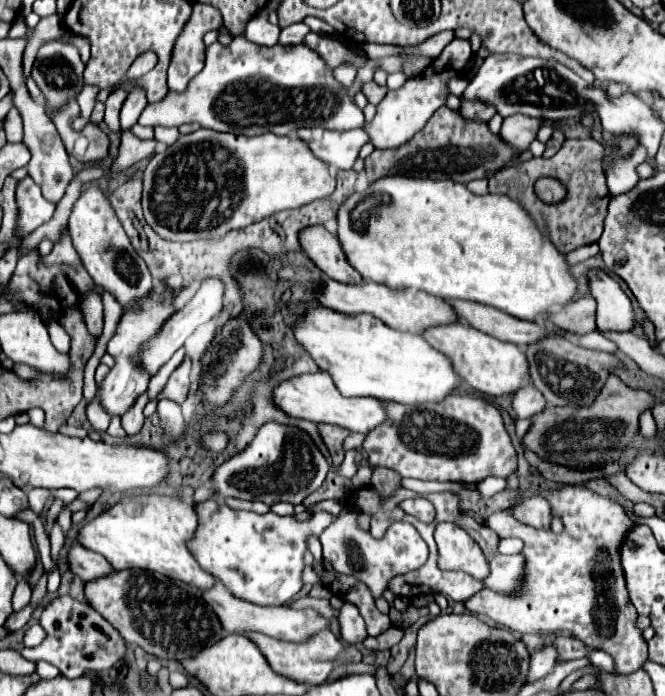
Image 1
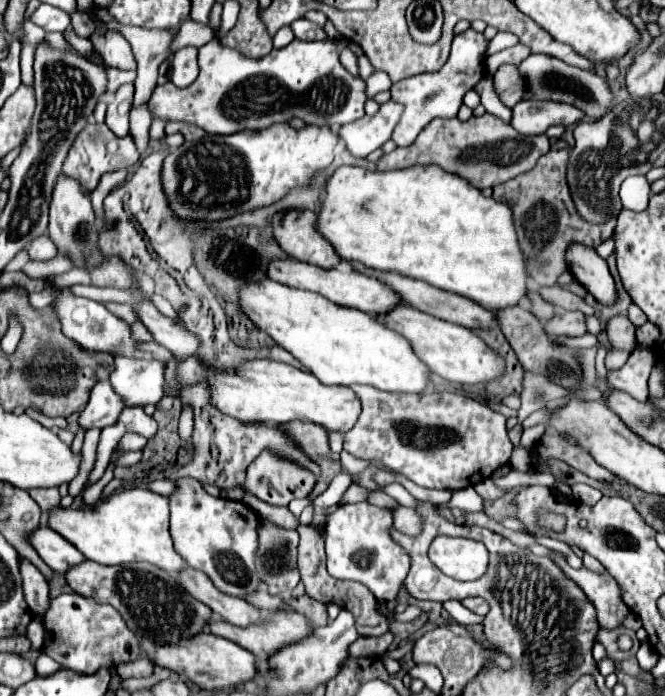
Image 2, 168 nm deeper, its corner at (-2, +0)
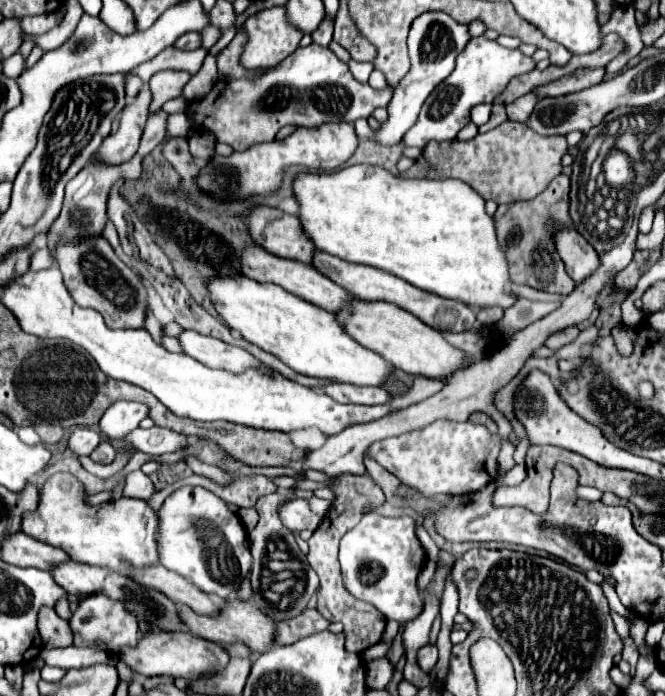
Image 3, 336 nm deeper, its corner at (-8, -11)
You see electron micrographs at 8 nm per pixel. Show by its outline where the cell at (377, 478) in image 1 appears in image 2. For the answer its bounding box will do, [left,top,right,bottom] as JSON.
[394,508,424,536]

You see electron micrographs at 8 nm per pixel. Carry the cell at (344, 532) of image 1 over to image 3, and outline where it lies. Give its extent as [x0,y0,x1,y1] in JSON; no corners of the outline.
[340,502,426,623]

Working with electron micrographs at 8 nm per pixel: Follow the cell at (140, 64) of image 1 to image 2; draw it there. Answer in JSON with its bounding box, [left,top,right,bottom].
[172,20,212,52]

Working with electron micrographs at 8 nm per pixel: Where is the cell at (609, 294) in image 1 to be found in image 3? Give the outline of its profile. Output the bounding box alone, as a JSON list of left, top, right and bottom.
[556,229,600,285]

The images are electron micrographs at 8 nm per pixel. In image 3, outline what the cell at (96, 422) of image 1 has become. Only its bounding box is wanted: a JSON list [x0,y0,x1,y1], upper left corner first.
[90,441,116,465]

